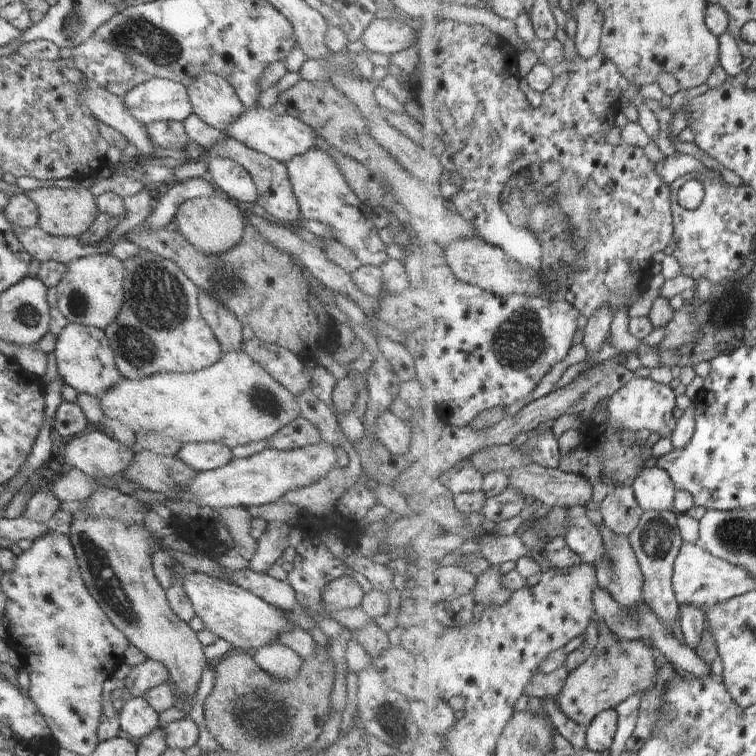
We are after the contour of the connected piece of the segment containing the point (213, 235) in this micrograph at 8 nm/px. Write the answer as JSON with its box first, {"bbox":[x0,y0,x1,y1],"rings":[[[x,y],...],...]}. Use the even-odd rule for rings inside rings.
{"bbox":[173,197,246,255],"rings":[[[198,197],[183,202],[173,218],[173,227],[202,254],[221,255],[242,240],[246,222],[243,207],[236,207],[224,197]]]}

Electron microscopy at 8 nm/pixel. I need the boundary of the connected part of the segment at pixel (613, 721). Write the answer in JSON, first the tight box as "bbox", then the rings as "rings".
{"bbox":[587,709,619,752],"rings":[[[610,709],[599,714],[587,729],[587,741],[592,751],[604,752],[613,747],[619,729],[617,709]]]}

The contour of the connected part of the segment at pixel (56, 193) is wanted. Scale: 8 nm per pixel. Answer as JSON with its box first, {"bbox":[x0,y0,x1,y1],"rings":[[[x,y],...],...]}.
{"bbox":[25,184,99,237],"rings":[[[75,184],[72,188],[42,187],[25,193],[37,206],[38,226],[55,237],[79,237],[83,235],[99,215],[95,196],[86,187]]]}

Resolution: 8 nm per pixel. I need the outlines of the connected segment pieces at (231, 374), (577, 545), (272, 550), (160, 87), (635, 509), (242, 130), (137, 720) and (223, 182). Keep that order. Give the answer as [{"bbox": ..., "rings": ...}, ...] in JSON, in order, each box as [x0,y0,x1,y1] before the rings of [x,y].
[{"bbox":[98,351,300,448],"rings":[[[244,351],[224,353],[221,359],[208,368],[195,373],[154,374],[137,381],[124,379],[103,392],[98,399],[106,417],[122,421],[135,434],[154,431],[175,438],[181,444],[215,442],[230,448],[244,446],[256,440],[268,440],[280,428],[300,417],[300,407],[294,394],[274,380]]]},{"bbox":[564,507,609,565],"rings":[[[586,507],[568,509],[568,528],[564,531],[568,546],[580,553],[586,563],[600,565],[609,556],[605,537],[598,530],[598,526],[588,518]]]},{"bbox":[248,522,291,574],"rings":[[[268,522],[268,528],[257,540],[257,549],[249,560],[248,568],[255,573],[267,574],[288,546],[288,534],[291,529],[289,522]]]},{"bbox":[122,79,193,125],"rings":[[[170,79],[146,81],[122,98],[130,114],[144,125],[158,121],[183,123],[193,113],[187,88]]]},{"bbox":[600,484,645,536],"rings":[[[633,484],[612,488],[600,504],[600,510],[604,524],[624,536],[629,536],[645,515]]]},{"bbox":[224,106,317,163],"rings":[[[256,106],[247,108],[247,111],[242,116],[237,117],[225,129],[224,133],[228,137],[243,142],[247,147],[253,148],[283,163],[307,153],[310,149],[316,150],[317,132],[311,126],[288,113],[280,115],[273,109],[256,108]]]},{"bbox":[119,697,159,738],"rings":[[[134,697],[119,706],[119,726],[131,738],[149,735],[159,726],[158,713],[142,697]]]},{"bbox":[206,158,258,205],"rings":[[[207,158],[206,176],[224,193],[246,205],[253,205],[258,200],[258,191],[250,173],[233,159]]]}]

